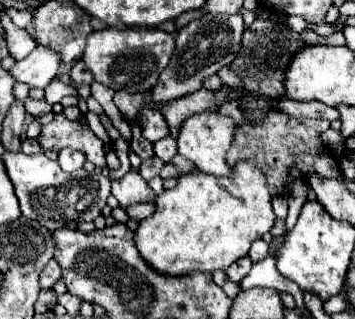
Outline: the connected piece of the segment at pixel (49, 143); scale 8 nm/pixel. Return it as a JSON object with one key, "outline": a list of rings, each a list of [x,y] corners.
{"outline":[[[57,114],[55,120],[47,126],[41,128],[41,134],[37,138],[37,142],[45,148],[45,150],[53,150],[59,152],[63,148],[71,148],[71,150],[79,150],[87,156],[89,162],[93,162],[95,166],[105,166],[105,144],[89,130],[89,126],[83,120],[67,120],[65,114]]]}

